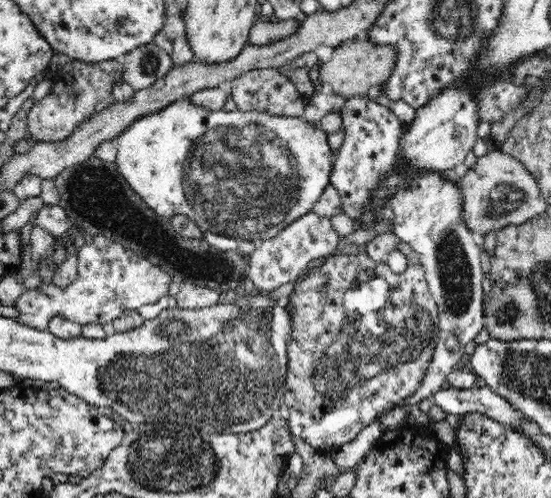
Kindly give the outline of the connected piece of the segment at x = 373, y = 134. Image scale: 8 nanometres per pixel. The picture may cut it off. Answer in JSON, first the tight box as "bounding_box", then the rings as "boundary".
{"bounding_box":[331,94,405,217],"boundary":[[[353,94],[347,98],[340,113],[344,140],[335,151],[331,184],[341,196],[344,213],[354,217],[360,214],[363,204],[366,206],[366,197],[378,179],[394,168],[398,138],[402,135],[405,123],[388,107],[369,100],[367,94]]]}

